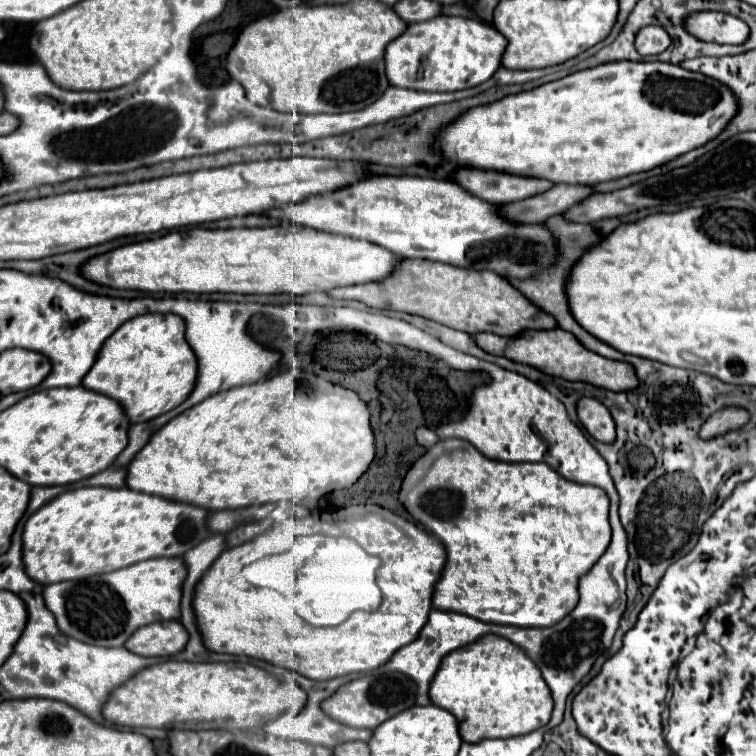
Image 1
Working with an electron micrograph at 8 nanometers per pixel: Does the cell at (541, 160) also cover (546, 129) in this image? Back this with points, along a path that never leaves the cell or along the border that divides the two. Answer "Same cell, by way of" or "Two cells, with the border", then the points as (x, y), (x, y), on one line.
Same cell, by way of (545, 151)

